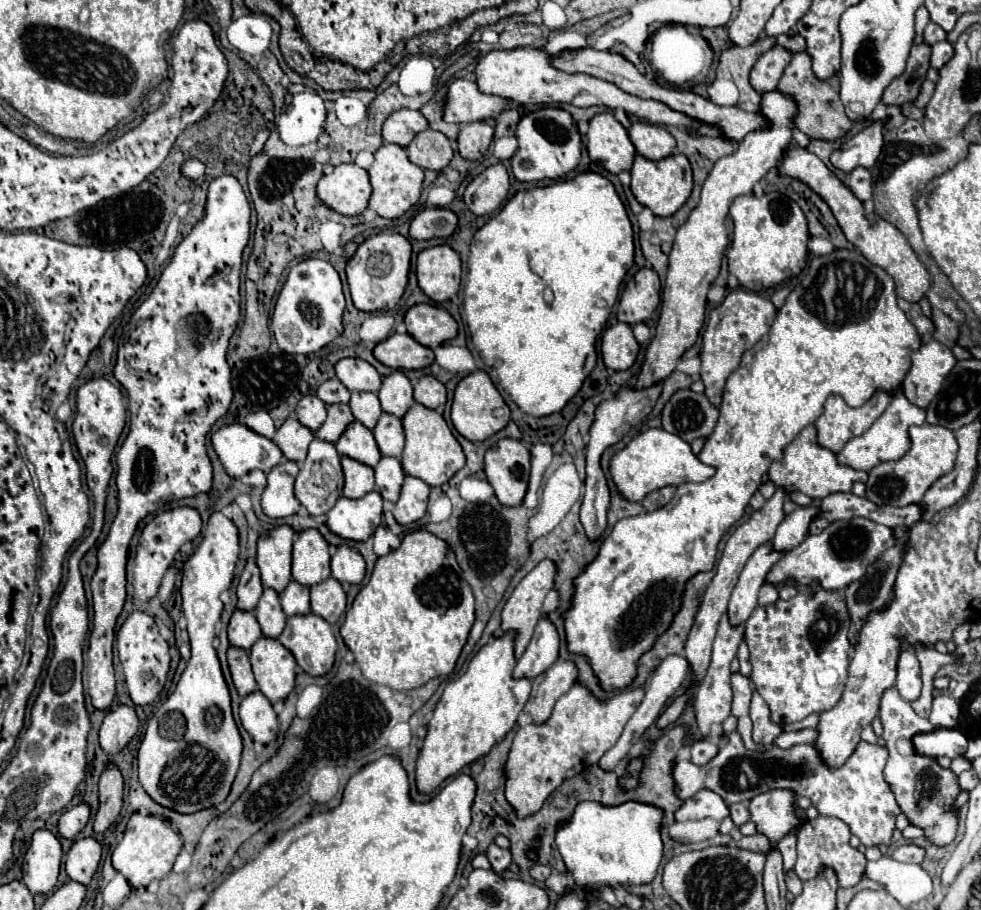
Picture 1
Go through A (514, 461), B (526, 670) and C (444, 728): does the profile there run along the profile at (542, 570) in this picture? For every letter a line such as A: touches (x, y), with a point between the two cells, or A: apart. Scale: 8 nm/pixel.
A: apart
B: touches (531, 637)
C: touches (514, 642)

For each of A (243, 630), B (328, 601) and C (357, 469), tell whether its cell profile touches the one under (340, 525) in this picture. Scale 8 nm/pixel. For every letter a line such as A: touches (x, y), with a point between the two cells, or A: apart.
A: apart
B: apart
C: touches (360, 496)

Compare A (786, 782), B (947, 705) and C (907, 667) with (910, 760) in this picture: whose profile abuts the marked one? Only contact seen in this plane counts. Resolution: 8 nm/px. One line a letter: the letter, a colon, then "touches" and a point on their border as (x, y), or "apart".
A: touches (887, 782)
B: touches (931, 722)
C: touches (901, 695)

